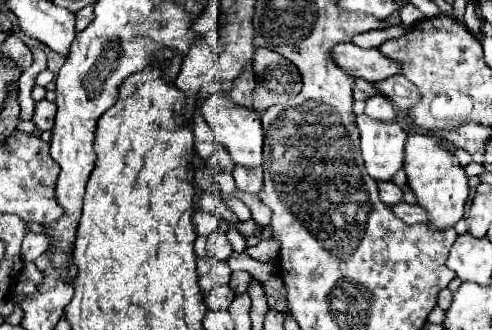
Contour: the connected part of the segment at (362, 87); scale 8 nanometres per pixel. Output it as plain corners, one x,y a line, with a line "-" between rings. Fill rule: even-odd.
356,80
354,84
354,100
366,100
370,96
378,94
376,86
372,82
366,82
366,80

